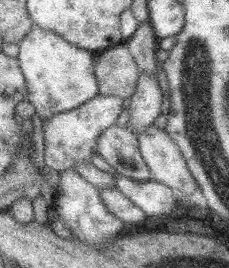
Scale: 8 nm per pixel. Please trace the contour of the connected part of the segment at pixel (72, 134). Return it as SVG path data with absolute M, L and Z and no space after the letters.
M96 93L94 98L72 110L58 112L42 121L35 119L35 123L41 124L44 165L60 173L73 170L79 161L91 163L91 155L97 152L96 142L108 126L116 124L118 114L122 111L121 103L122 98Z

